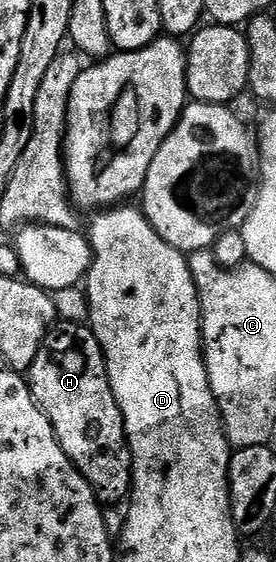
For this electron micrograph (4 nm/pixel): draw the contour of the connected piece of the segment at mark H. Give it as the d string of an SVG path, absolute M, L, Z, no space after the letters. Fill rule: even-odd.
M79 321L74 322L56 322L48 331L37 357L33 357L33 365L25 372L25 378L36 405L43 410L45 417L49 417L61 449L65 449L71 464L94 489L96 499L103 505L122 504L131 494L131 450L127 444L123 414L117 405L117 397L113 397L113 389L107 376L107 358L103 355L97 337L90 326Z

